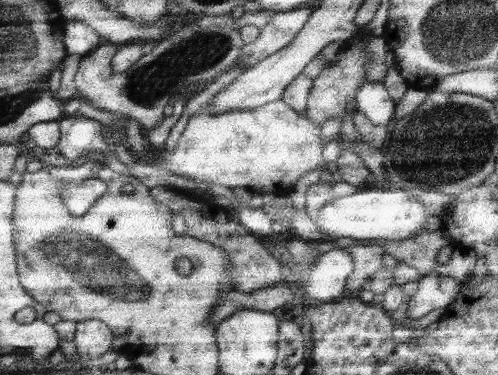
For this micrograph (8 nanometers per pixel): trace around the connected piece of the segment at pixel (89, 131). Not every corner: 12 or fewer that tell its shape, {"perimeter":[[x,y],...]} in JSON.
{"perimeter":[[84,116],[60,120],[58,150],[80,156],[114,154],[102,122]]}

